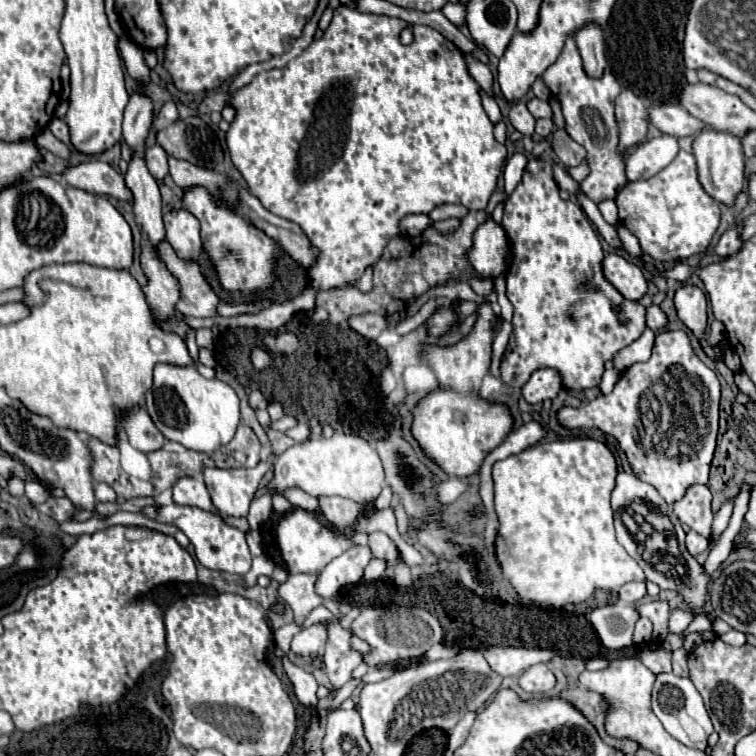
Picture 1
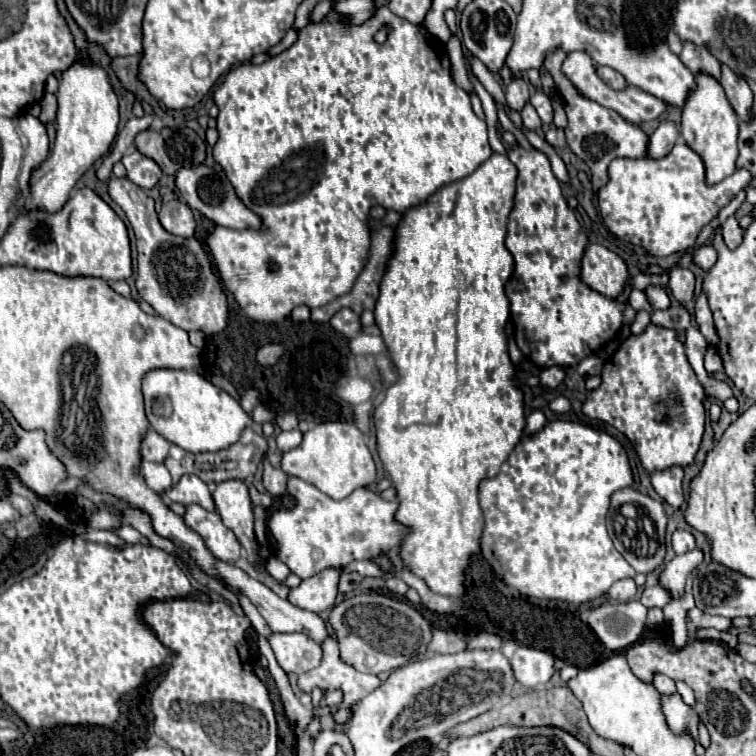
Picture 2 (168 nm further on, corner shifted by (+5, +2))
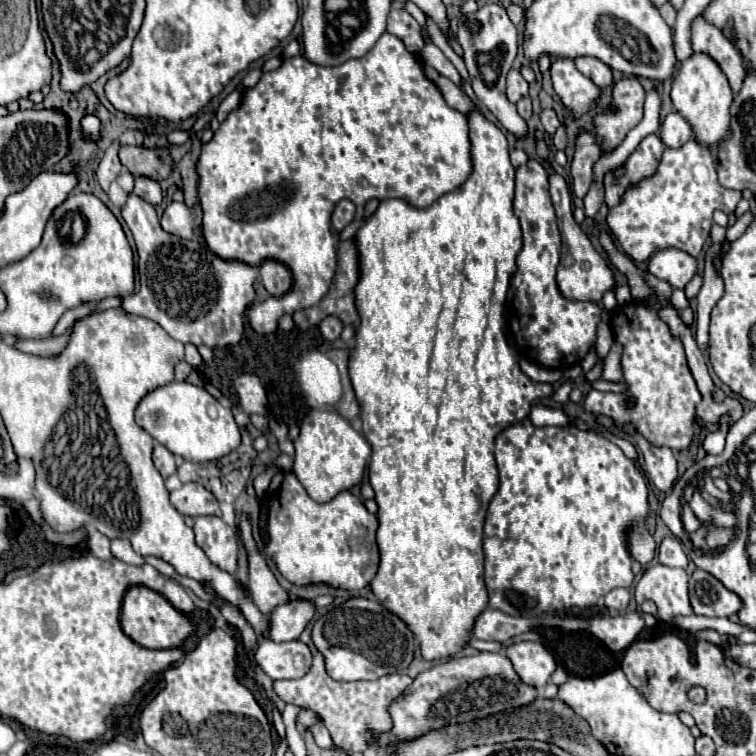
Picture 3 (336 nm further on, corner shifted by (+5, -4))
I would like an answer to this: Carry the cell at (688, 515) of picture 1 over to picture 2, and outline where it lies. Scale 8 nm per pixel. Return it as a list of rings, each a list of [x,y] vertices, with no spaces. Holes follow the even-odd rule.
[[[674,466],[672,470],[664,470],[664,474],[652,474],[650,476],[654,490],[658,492],[658,496],[668,502],[672,508],[680,508],[686,498],[684,498],[684,470],[680,470],[678,466]]]

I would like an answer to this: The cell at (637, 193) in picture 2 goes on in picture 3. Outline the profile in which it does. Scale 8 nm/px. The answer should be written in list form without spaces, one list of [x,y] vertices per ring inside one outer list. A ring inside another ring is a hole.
[[[692,138],[680,148],[664,150],[658,172],[638,186],[632,186],[624,194],[622,204],[610,208],[608,226],[634,262],[646,262],[654,252],[664,248],[680,248],[682,252],[698,256],[710,236],[714,210],[732,214],[740,198],[740,192],[726,190],[718,184],[716,160],[710,148]]]

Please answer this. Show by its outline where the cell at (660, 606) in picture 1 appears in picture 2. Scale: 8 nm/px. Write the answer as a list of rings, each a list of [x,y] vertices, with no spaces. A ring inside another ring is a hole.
[[[654,586],[654,588],[646,588],[640,602],[646,606],[646,608],[664,608],[668,602],[670,602],[670,592],[666,588],[660,588],[660,586]]]

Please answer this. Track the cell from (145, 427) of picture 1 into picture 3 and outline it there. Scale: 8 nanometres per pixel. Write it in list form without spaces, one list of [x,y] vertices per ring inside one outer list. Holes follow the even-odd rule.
[[[162,444],[154,446],[154,464],[156,464],[158,472],[164,478],[168,478],[168,476],[172,476],[176,472],[176,458],[174,458],[174,454],[168,452]]]

